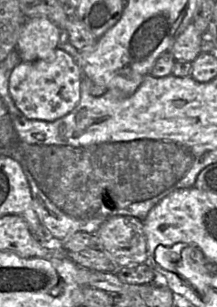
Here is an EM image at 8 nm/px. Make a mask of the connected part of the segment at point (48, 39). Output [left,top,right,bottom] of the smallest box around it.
[16,17,62,62]

